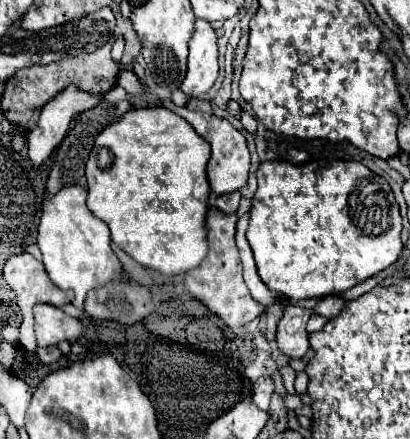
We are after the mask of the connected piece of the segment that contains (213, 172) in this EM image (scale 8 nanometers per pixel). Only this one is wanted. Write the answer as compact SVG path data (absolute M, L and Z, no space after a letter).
M161 100L163 106L167 106L169 110L177 112L179 116L183 116L185 120L189 120L189 124L199 132L199 136L203 136L209 144L211 144L211 158L207 164L207 178L209 178L209 186L211 190L221 196L227 192L235 192L241 190L247 184L247 174L249 174L249 148L245 142L245 136L225 118L219 118L215 114L203 114L203 112L191 112L189 108L179 108L175 106L171 100Z

